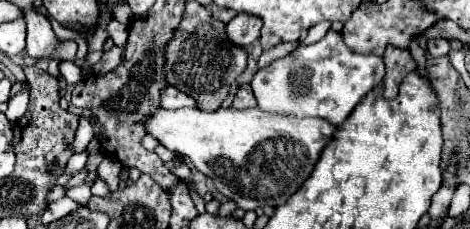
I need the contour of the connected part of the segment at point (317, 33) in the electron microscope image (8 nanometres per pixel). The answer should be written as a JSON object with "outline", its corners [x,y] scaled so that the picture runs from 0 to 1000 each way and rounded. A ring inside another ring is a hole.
{"outline":[[[687,92],[666,114],[662,127],[655,131],[653,162],[643,183],[643,192],[655,197],[685,170],[694,153],[696,135],[702,127],[704,105],[706,100],[700,92]]]}

